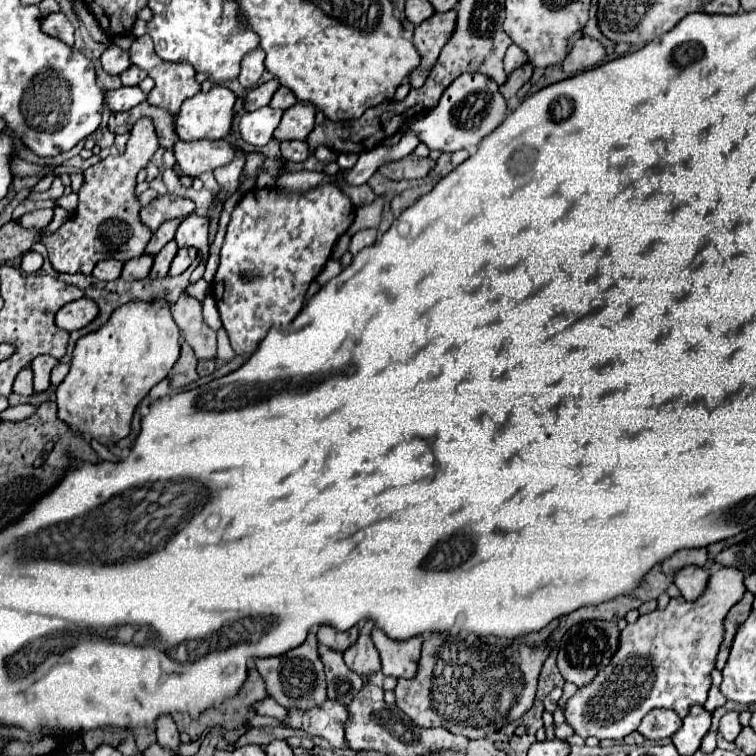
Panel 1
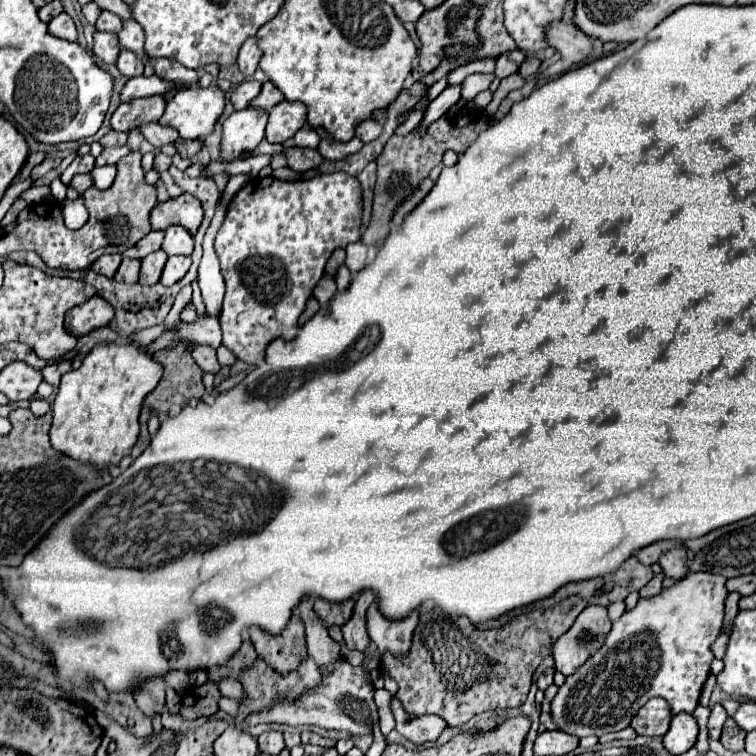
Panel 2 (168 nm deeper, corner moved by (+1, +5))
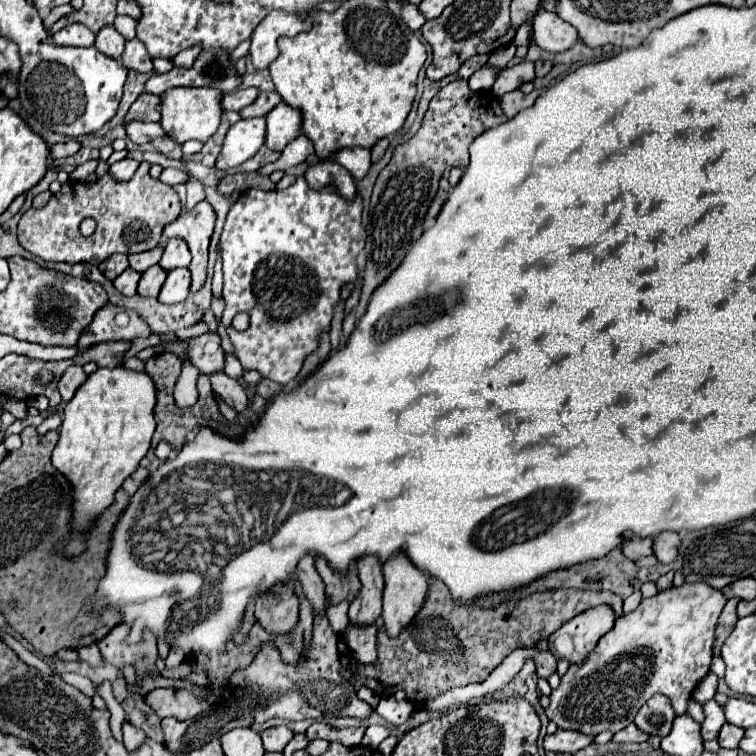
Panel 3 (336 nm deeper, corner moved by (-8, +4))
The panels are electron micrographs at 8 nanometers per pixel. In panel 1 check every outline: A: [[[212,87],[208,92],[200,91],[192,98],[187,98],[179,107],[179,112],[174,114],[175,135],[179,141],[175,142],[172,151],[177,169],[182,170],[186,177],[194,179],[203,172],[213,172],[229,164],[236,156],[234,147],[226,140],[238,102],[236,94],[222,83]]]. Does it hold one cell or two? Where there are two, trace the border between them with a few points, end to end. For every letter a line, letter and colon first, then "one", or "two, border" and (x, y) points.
A: two, border (225, 139), (212, 140), (210, 138), (200, 138), (190, 141), (179, 140)

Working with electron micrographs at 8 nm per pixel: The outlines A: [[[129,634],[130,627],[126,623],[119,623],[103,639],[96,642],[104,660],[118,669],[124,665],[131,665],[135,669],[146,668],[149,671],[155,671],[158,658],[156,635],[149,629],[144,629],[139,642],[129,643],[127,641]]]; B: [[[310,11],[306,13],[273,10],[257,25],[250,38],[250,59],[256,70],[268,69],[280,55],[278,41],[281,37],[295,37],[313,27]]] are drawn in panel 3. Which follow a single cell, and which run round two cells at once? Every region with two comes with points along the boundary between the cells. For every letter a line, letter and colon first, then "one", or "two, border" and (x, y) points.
A: one
B: one

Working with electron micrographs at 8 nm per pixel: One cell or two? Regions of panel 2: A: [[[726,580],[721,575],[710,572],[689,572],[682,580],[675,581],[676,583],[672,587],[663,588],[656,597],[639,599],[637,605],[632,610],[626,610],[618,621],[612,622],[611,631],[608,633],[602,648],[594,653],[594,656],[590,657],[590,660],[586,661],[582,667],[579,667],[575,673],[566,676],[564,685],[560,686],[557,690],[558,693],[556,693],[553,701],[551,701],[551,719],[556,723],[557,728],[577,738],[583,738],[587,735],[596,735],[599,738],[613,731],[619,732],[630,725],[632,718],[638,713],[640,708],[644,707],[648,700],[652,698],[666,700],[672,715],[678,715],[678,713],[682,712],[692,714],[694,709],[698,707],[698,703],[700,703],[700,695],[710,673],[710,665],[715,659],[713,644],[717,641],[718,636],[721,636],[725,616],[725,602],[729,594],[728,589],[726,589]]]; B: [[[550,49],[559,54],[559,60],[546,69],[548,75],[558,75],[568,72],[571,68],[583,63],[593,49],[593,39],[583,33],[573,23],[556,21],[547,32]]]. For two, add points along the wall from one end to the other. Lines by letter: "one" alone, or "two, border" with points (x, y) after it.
A: one
B: one

